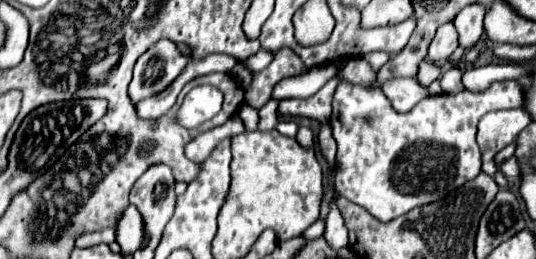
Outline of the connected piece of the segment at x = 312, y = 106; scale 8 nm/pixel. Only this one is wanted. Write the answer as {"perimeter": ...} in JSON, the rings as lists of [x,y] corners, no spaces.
{"perimeter":[[[331,77],[315,95],[307,99],[283,99],[279,101],[279,113],[309,117],[319,123],[327,123],[331,117],[331,97],[339,85],[339,77]]]}

